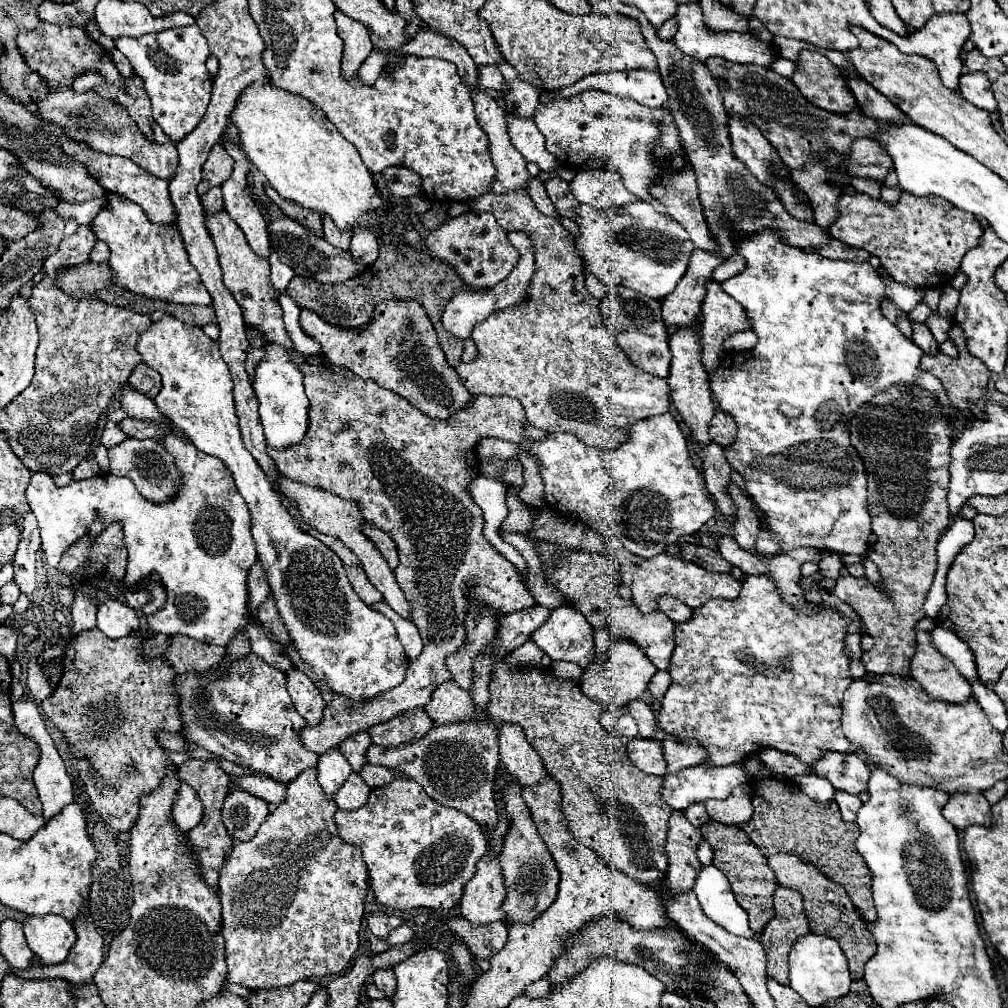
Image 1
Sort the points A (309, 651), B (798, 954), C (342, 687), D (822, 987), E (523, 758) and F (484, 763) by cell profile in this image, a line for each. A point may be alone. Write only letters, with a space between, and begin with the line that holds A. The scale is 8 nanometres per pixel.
A C
B D
E
F

